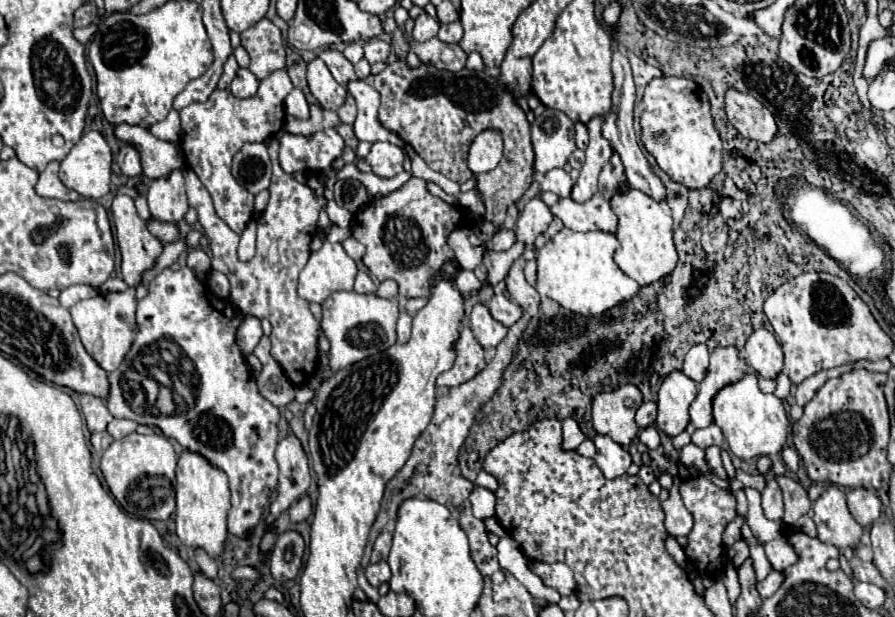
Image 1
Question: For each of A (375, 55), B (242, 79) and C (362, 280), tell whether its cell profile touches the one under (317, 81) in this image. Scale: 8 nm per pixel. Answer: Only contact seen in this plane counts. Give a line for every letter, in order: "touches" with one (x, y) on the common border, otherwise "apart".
A: apart
B: apart
C: apart

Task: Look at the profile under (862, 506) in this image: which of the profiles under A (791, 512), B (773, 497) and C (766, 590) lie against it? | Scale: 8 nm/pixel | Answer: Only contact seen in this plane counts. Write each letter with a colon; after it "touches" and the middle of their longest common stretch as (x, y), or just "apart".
A: apart
B: apart
C: apart

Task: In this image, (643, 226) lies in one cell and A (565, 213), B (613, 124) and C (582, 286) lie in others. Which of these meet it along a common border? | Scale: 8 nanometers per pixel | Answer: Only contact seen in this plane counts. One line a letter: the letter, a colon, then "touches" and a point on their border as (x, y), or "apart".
A: touches (615, 215)
B: touches (645, 192)
C: touches (618, 265)

